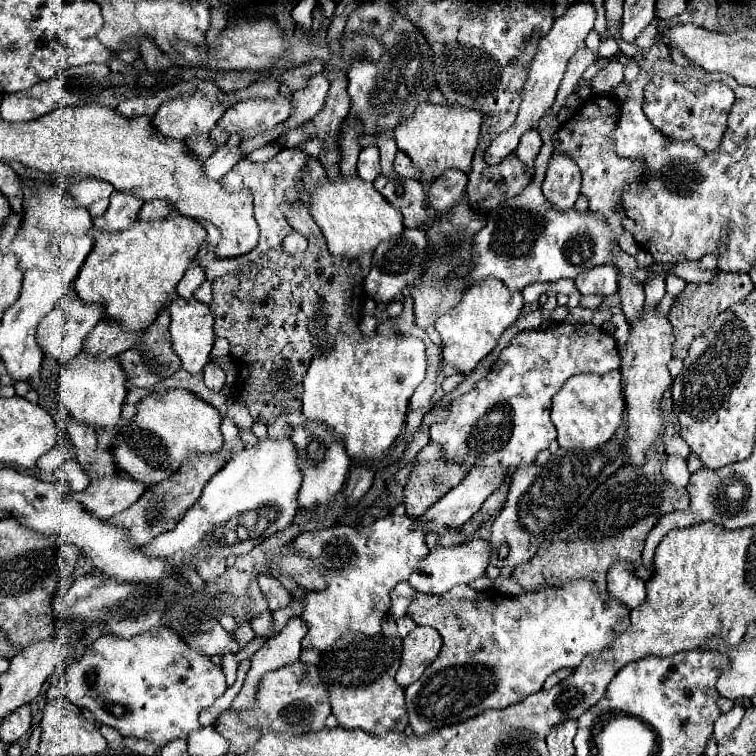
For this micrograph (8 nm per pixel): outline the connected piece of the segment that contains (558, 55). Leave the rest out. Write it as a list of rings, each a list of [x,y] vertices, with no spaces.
[[[577,1],[573,3],[565,15],[561,15],[559,19],[555,19],[553,27],[549,29],[549,33],[545,33],[545,37],[541,37],[539,41],[539,47],[537,47],[537,53],[529,65],[529,77],[527,77],[527,83],[523,87],[523,99],[521,99],[521,107],[519,107],[519,113],[517,113],[517,121],[501,135],[497,135],[487,153],[485,153],[485,161],[489,165],[497,165],[501,163],[509,153],[513,153],[519,145],[519,139],[525,131],[537,127],[539,119],[545,115],[545,111],[553,105],[555,101],[555,95],[557,95],[557,89],[559,89],[559,83],[563,79],[563,73],[567,69],[567,63],[569,59],[573,57],[573,53],[583,45],[587,33],[593,29],[593,21],[595,21],[595,7],[591,3],[585,3],[585,1]]]

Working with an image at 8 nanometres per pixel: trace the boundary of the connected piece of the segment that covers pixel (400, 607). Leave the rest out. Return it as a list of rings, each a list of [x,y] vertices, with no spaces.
[[[401,581],[401,583],[391,591],[391,609],[389,609],[391,617],[395,617],[395,619],[405,617],[407,607],[409,607],[409,603],[413,601],[415,593],[417,593],[417,591],[415,591],[407,581]]]

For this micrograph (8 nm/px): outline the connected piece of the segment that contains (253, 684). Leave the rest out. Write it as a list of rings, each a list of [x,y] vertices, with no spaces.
[[[291,617],[289,623],[277,635],[267,639],[267,643],[251,657],[251,667],[247,671],[245,685],[231,703],[233,711],[247,711],[253,707],[255,693],[257,693],[263,673],[275,671],[279,667],[299,661],[301,639],[305,637],[305,633],[307,629],[301,617]]]

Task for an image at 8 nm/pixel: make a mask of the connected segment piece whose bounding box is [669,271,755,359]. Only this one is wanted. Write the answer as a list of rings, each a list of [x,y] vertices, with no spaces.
[[[717,271],[717,277],[709,283],[687,283],[687,287],[677,295],[669,311],[669,323],[673,325],[673,335],[675,335],[673,357],[685,359],[691,341],[697,335],[705,333],[721,311],[729,309],[737,301],[743,301],[753,291],[753,287],[755,285],[751,283],[749,273],[727,273],[727,271]]]

